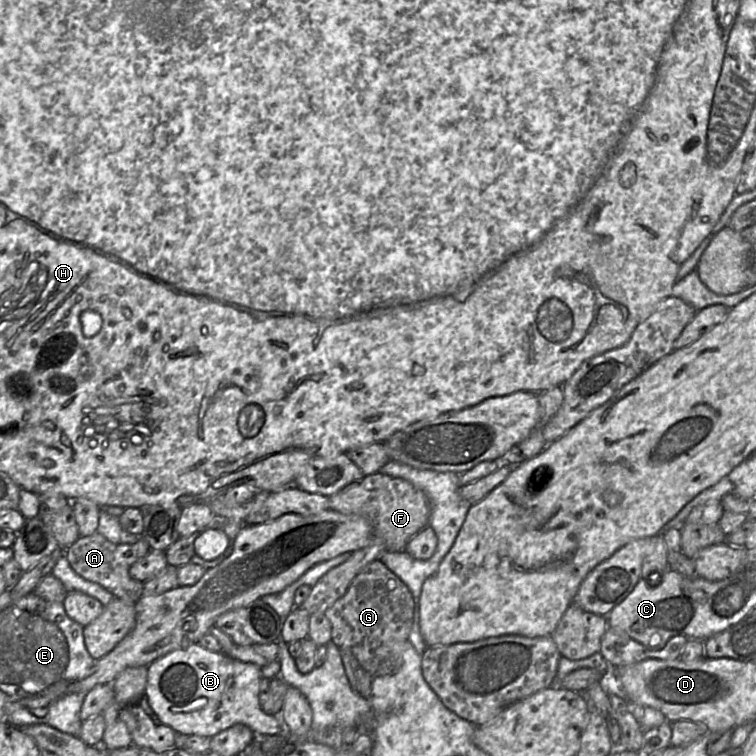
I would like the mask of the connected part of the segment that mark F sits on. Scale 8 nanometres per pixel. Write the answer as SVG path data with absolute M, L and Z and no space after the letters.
M380 472L364 475L359 481L349 484L328 498L330 510L367 519L372 527L372 538L382 539L386 552L404 551L408 541L429 525L431 505L424 492L406 480Z

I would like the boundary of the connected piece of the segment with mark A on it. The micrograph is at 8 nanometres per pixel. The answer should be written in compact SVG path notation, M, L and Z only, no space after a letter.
M98 531L89 536L81 536L65 551L65 556L73 570L86 580L103 586L106 590L125 602L136 604L143 595L144 583L133 579L129 570L140 558L151 551L148 542L140 538L133 544L117 544L109 541Z

